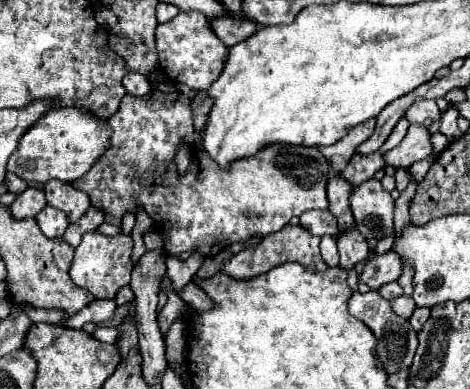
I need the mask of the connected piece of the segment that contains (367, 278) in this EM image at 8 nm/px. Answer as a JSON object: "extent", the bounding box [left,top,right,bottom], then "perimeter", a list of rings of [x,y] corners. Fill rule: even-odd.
{"extent":[360,250,402,290],"perimeter":[[[390,250],[382,256],[372,258],[364,266],[364,270],[360,274],[360,282],[368,284],[372,290],[378,290],[382,284],[398,280],[400,274],[402,274],[402,260],[394,250]]]}

